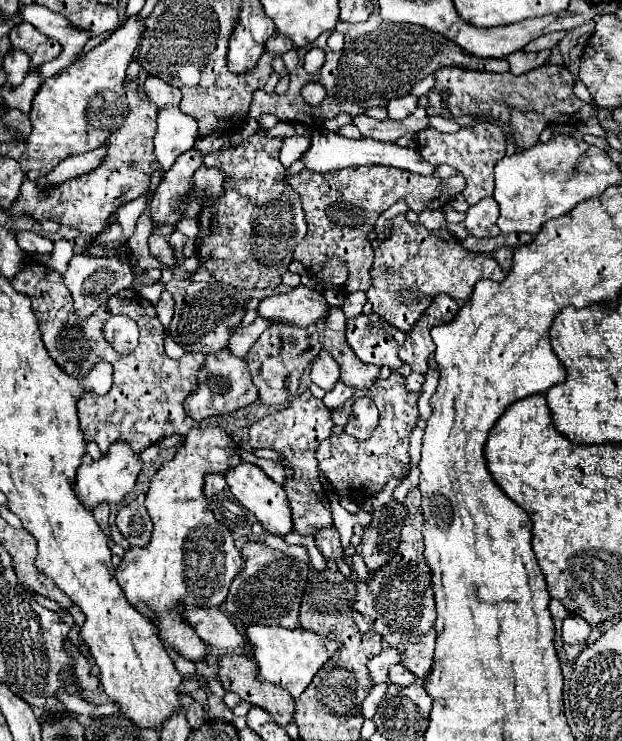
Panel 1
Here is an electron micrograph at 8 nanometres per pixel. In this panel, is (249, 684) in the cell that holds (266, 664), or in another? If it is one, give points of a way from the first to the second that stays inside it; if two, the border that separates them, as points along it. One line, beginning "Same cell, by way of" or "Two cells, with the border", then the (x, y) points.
Two cells, with the border (251, 653), (254, 664), (257, 664), (257, 677), (261, 681), (280, 685), (295, 699)

